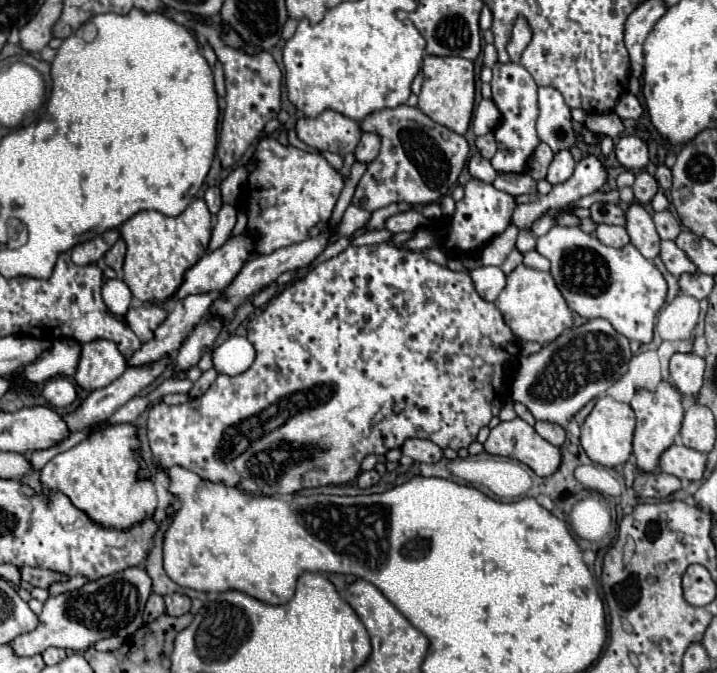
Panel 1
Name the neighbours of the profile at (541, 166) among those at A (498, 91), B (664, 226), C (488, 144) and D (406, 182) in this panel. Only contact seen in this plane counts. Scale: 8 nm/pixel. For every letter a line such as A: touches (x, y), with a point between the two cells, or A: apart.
A: touches (530, 157)
B: apart
C: apart
D: apart

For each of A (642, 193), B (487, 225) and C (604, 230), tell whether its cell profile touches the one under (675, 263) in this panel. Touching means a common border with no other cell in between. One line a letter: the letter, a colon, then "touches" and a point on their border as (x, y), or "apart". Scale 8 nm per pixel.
A: apart
B: apart
C: apart

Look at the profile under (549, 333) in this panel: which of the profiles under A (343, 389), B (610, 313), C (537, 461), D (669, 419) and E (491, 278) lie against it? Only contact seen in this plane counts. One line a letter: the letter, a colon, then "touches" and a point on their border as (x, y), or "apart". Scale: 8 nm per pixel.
A: touches (506, 323)
B: touches (560, 291)
C: apart
D: apart
E: touches (502, 289)

